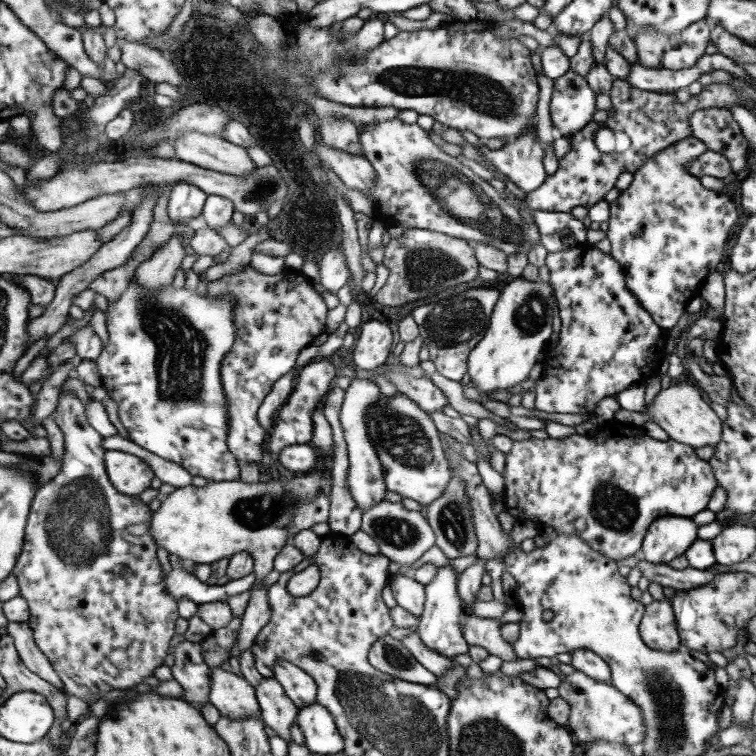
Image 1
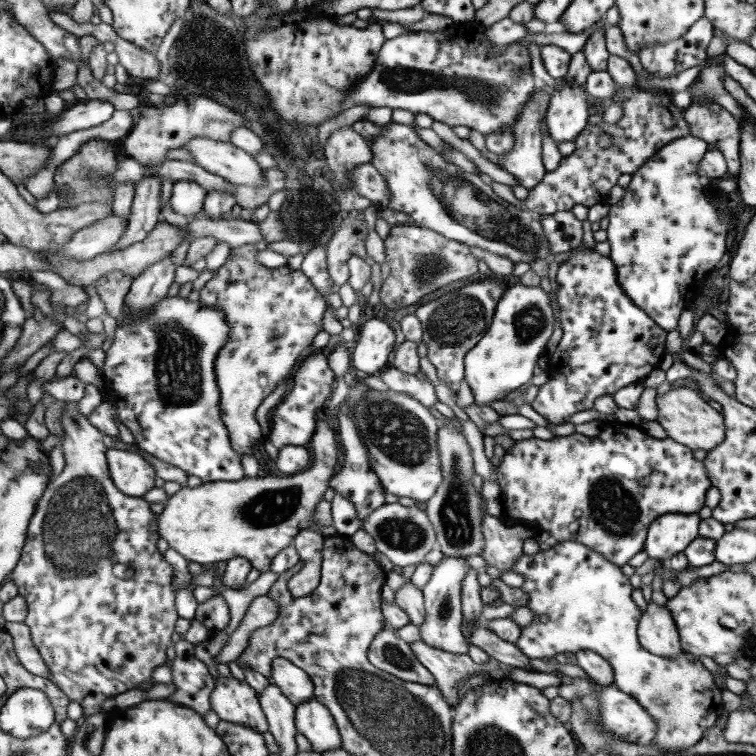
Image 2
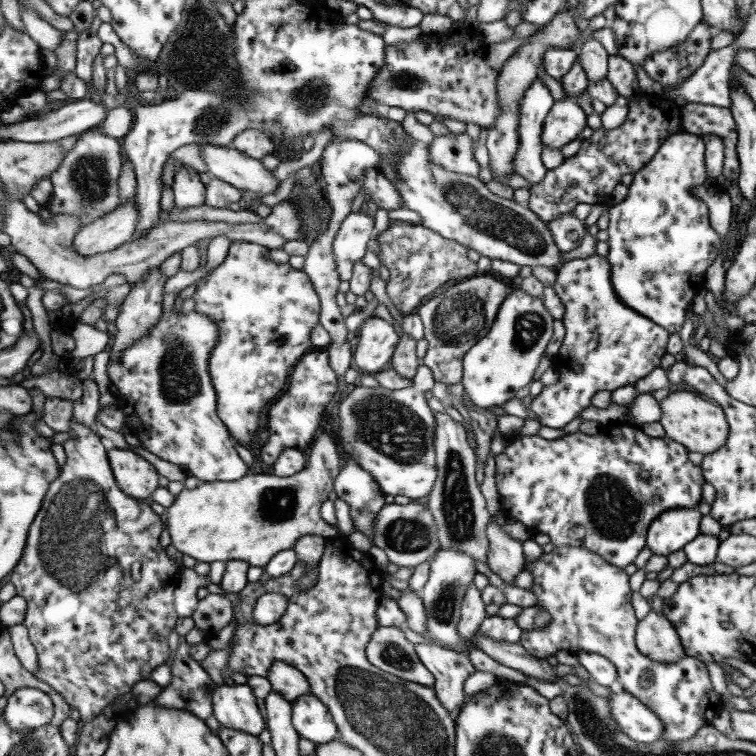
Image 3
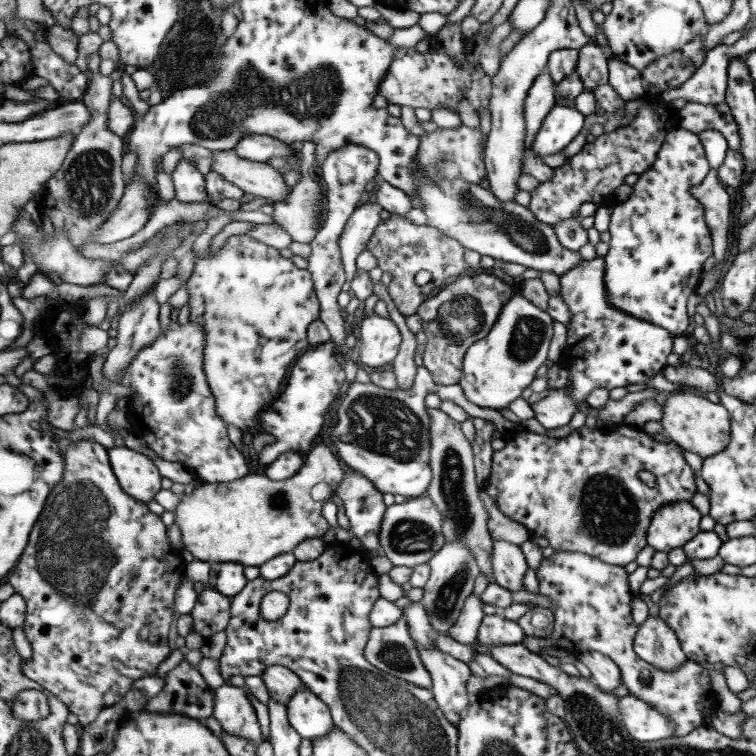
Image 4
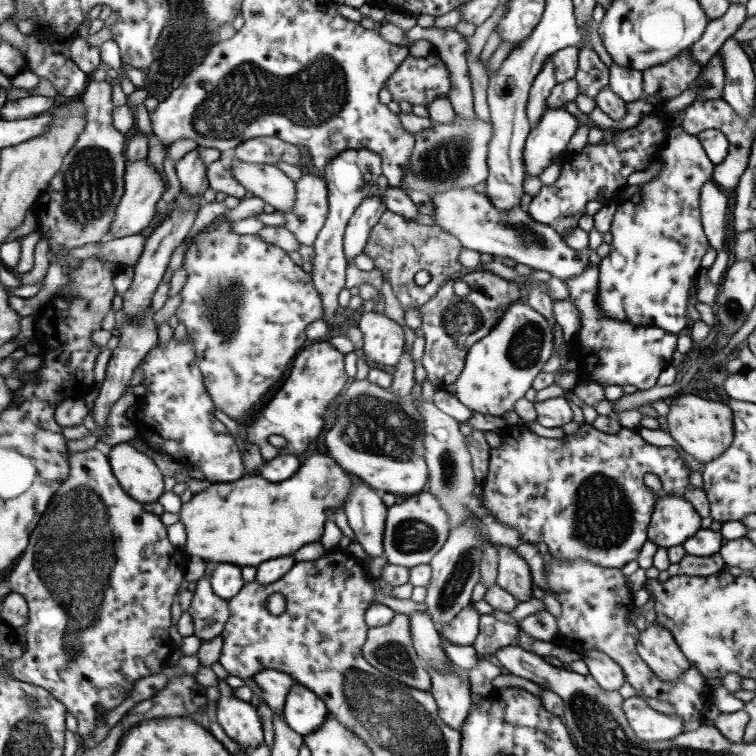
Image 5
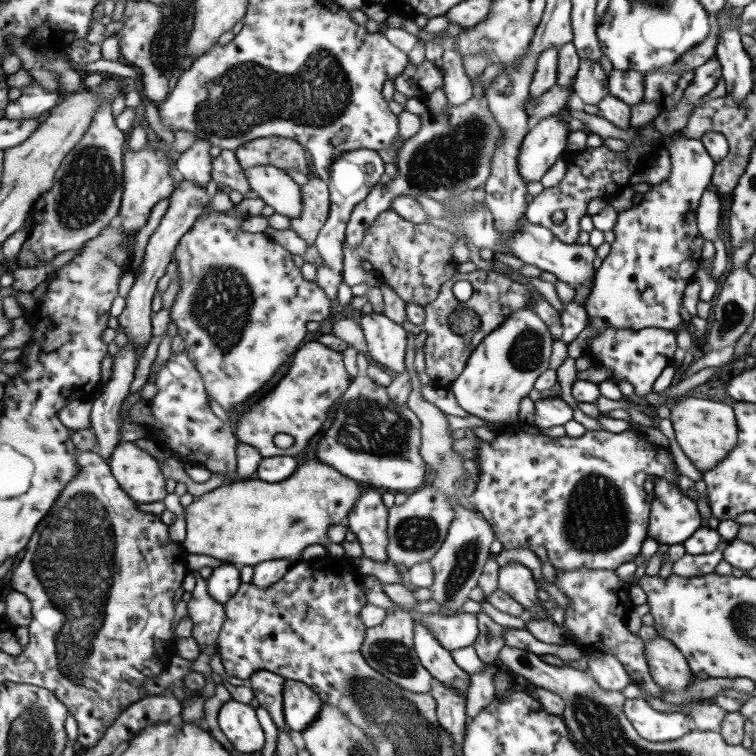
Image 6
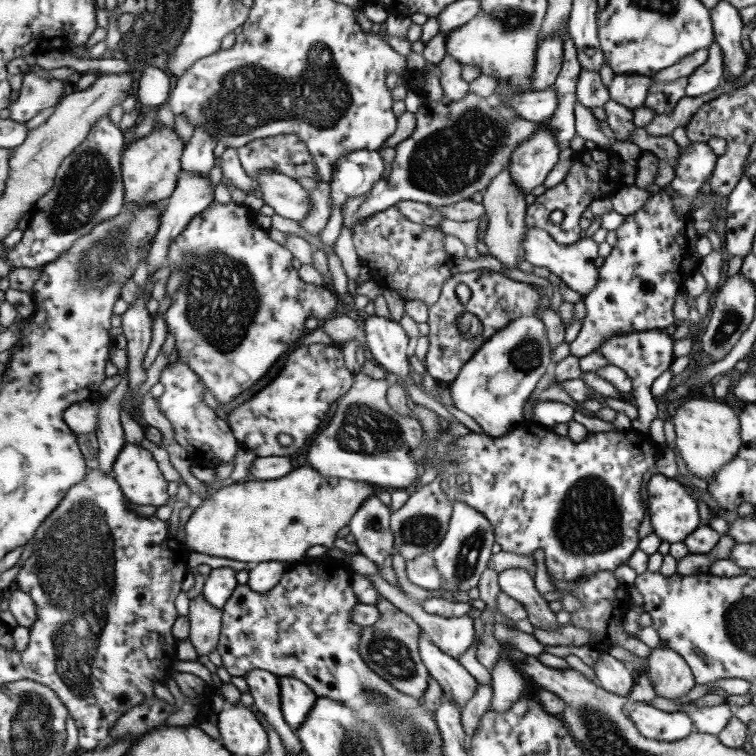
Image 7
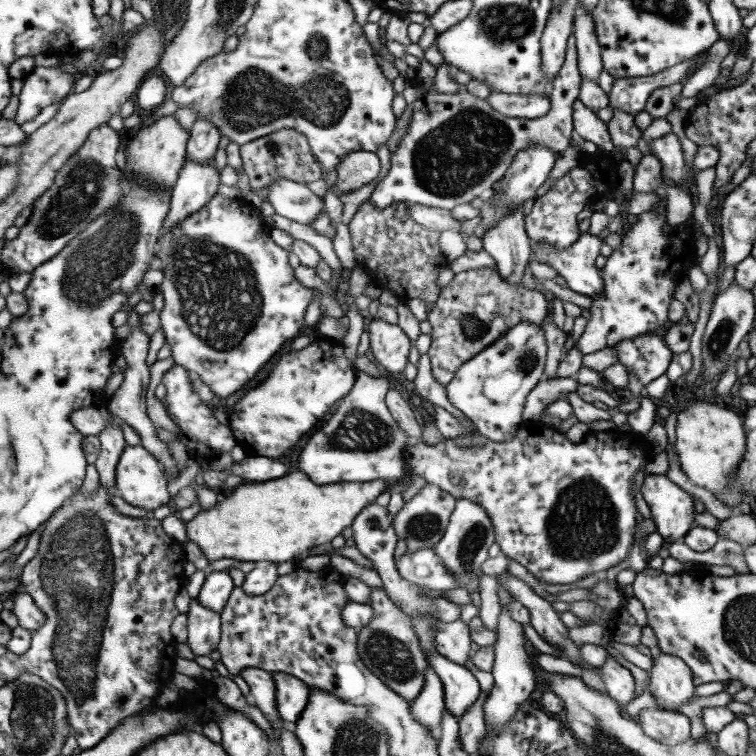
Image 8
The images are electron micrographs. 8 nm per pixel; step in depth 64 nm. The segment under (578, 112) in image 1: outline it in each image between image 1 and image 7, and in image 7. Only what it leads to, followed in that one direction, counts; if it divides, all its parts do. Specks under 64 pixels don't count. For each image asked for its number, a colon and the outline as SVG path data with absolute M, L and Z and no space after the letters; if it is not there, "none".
2: M565 76L561 80L555 80L555 92L549 96L549 106L547 106L547 114L545 114L547 134L551 136L551 140L555 144L573 142L587 128L587 118L589 118L589 104L587 104L585 88L577 88L575 84L567 86Z
3: M565 96L563 100L555 100L551 110L545 116L541 130L541 144L549 148L563 148L577 136L587 132L583 106L577 106L577 98Z
4: M553 106L541 122L539 132L533 136L531 150L543 160L549 154L561 152L579 132L583 126L583 118L575 106Z
5: M547 110L535 128L531 128L527 140L525 140L525 150L523 150L523 166L525 166L525 176L539 176L545 168L549 168L553 164L553 158L557 158L569 144L573 132L581 126L581 122L577 122L571 114L567 114L565 110Z
6: M561 114L557 116L549 116L549 118L543 118L539 120L527 134L525 138L521 140L521 146L519 146L519 154L517 154L517 174L521 174L523 182L539 182L545 172L561 158L567 146L567 124L561 120Z
7: M543 122L539 130L519 144L519 148L511 154L509 164L509 176L515 186L523 192L523 196L531 194L531 190L547 178L547 174L553 170L553 166L559 160L559 148L553 132L547 130L549 124Z

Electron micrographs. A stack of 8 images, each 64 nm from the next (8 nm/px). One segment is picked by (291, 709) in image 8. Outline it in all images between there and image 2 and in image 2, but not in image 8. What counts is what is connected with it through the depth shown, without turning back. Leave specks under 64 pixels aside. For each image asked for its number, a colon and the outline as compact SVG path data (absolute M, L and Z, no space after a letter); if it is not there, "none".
2: M317 698L297 706L297 728L299 734L311 742L311 748L317 754L341 748L341 736L331 710Z
3: M315 694L299 696L293 702L293 724L297 732L311 740L315 746L329 744L331 740L337 740L339 730L331 718L331 708Z
4: M309 688L299 690L289 700L289 720L297 728L297 732L307 740L317 740L327 734L331 734L333 718L331 718L331 706L325 704L315 692Z
5: M295 684L287 696L287 704L283 706L287 724L303 736L323 728L329 714L331 710L327 708L327 702L305 684Z
6: M287 680L285 684L285 716L291 730L305 732L323 712L323 698L305 682Z
7: M283 676L281 678L281 700L283 700L285 720L289 722L289 726L293 726L293 730L299 730L309 718L309 712L313 712L315 704L319 702L319 696L307 682L299 678Z

